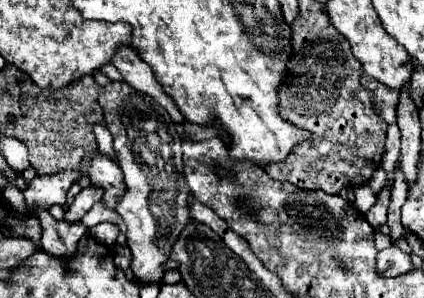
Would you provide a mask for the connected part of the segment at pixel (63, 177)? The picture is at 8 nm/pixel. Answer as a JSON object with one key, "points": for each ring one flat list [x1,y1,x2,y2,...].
{"points":[[62,171,62,173,54,173,54,175,42,175,42,179,34,177,30,181,28,189,24,189,24,197,26,197,28,207,32,207,34,203,40,203,46,209,52,207,54,203,64,205,66,191,80,177,82,177,82,171]]}

